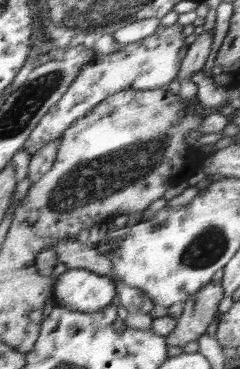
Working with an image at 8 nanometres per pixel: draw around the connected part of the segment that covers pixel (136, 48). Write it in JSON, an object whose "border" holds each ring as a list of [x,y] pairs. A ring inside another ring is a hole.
{"border":[[[175,23],[170,27],[159,25],[157,31],[138,42],[124,44],[118,52],[112,54],[96,53],[85,70],[80,72],[74,82],[70,84],[67,93],[60,98],[56,105],[48,109],[48,112],[38,125],[32,130],[30,137],[22,146],[30,156],[45,148],[46,144],[60,140],[70,126],[92,112],[96,105],[100,105],[106,98],[121,90],[154,90],[168,88],[168,84],[174,80],[180,62],[189,50],[186,46],[185,35],[180,24]]]}

